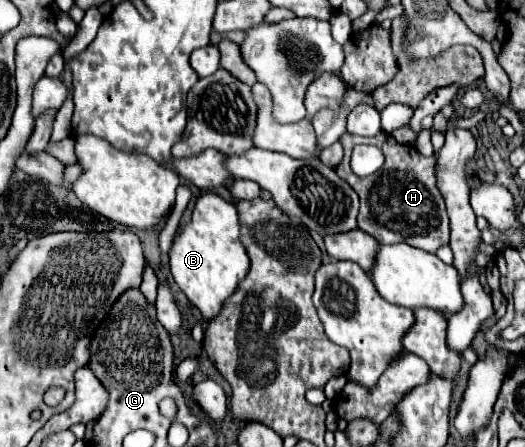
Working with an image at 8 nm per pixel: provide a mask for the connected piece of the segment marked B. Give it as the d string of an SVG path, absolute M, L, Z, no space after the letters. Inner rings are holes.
M204 192L192 212L192 222L186 224L180 236L174 236L170 248L170 270L192 306L202 312L204 320L216 318L224 302L238 288L240 280L248 274L250 260L240 240L238 210L214 192Z

